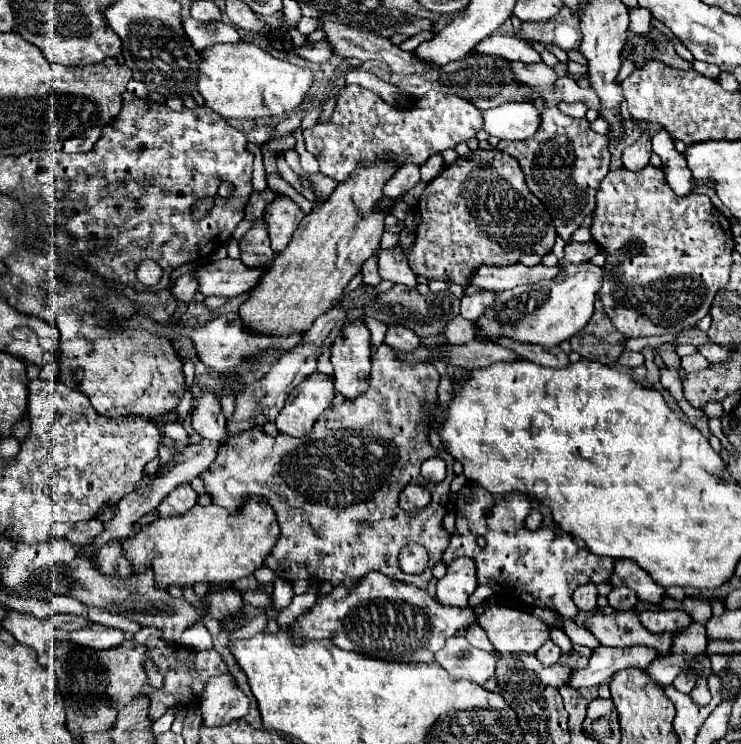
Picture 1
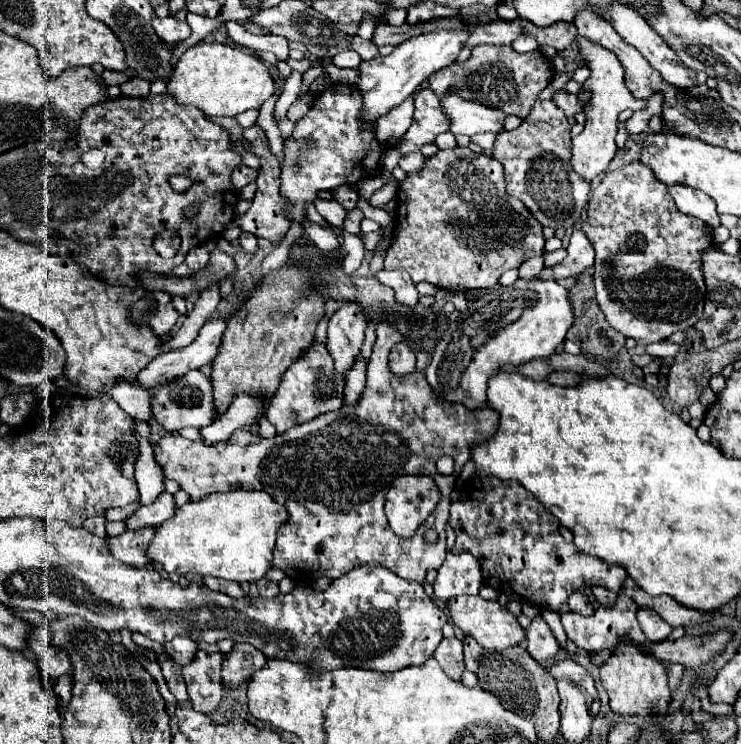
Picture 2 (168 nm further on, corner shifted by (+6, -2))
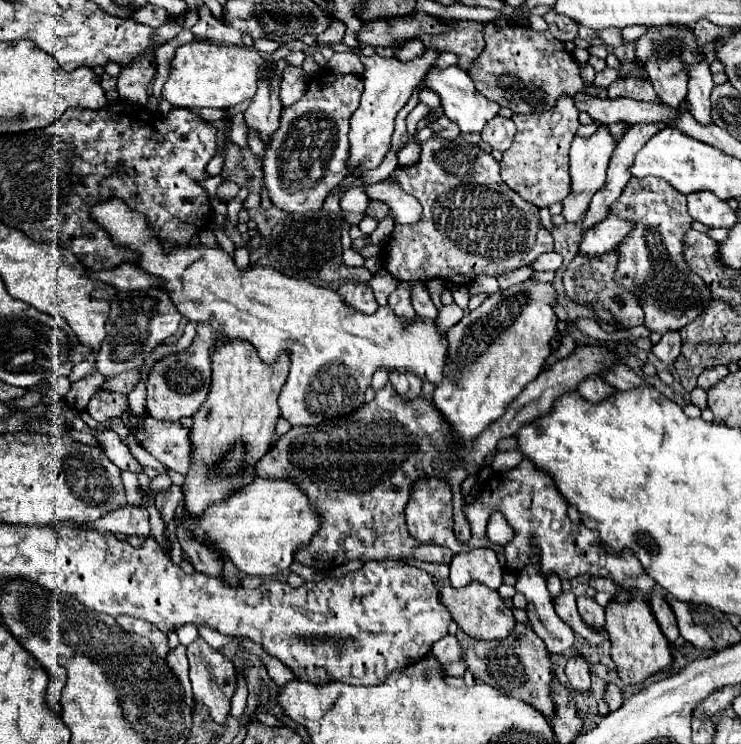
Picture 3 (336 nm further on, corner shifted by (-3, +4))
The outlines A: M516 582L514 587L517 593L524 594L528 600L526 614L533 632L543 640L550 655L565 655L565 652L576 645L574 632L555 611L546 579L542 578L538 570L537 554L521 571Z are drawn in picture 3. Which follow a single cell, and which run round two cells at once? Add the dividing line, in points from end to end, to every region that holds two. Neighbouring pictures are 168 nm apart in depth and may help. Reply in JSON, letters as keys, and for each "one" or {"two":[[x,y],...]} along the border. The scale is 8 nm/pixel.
{"A":"one"}

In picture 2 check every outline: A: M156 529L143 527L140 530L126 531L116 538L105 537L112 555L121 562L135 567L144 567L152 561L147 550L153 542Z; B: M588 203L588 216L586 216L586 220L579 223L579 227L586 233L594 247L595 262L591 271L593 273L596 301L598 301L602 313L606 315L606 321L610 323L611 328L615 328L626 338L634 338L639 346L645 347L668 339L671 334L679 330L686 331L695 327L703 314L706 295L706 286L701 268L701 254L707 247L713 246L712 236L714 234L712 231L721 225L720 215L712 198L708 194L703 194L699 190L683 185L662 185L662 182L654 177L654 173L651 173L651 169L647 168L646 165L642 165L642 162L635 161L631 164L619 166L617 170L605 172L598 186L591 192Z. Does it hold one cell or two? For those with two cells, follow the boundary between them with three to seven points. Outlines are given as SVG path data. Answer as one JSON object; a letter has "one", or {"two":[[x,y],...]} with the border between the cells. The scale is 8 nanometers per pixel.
{"A":"one","B":{"two":[[667,186],[670,197],[682,213],[696,217],[712,230]]}}

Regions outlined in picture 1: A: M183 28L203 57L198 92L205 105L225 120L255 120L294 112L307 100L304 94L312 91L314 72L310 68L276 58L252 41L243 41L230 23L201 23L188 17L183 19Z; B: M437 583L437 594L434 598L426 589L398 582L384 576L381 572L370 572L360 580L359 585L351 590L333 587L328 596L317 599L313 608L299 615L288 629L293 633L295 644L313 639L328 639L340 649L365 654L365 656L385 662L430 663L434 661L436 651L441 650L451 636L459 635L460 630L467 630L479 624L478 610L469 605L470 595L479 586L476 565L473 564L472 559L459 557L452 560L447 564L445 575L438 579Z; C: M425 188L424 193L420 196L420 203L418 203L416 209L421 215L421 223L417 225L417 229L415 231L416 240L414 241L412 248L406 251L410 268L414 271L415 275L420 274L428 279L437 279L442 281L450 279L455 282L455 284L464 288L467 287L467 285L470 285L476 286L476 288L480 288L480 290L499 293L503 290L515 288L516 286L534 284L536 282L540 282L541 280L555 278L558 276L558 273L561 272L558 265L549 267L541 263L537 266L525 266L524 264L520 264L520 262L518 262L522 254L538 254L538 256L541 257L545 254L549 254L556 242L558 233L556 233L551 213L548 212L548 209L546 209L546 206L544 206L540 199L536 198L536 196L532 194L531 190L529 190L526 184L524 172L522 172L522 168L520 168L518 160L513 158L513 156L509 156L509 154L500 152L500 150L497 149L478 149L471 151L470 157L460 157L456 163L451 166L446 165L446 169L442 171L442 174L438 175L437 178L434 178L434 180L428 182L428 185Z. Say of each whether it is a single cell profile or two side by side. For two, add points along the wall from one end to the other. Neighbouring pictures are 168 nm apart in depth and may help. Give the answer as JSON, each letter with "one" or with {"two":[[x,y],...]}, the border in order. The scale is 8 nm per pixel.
{"A":{"two":[[242,41],[235,44],[216,43],[210,47],[205,47],[200,52]]},"B":{"two":[[434,598],[444,605],[468,605]]},"C":{"two":[[518,262],[509,265],[480,265],[467,277],[468,284]]}}

